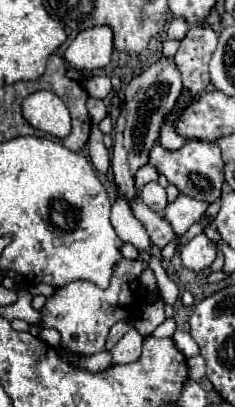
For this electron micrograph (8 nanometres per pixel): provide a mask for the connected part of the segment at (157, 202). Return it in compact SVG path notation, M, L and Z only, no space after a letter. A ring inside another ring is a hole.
M147 183L141 191L141 199L143 203L153 209L153 211L163 211L165 205L167 205L167 195L165 195L165 189L159 185L159 183Z

